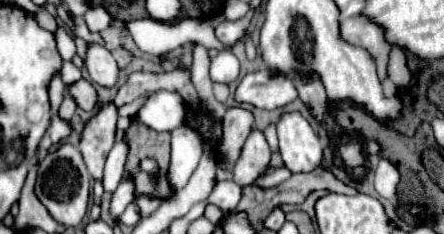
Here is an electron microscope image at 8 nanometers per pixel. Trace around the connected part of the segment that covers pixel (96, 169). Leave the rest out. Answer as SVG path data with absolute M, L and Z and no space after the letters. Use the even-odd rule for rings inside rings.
M110 103L102 107L98 115L92 117L84 127L78 149L86 161L90 175L96 181L102 181L106 155L110 153L114 145L114 137L116 137L116 121L118 121L118 113L114 103Z

